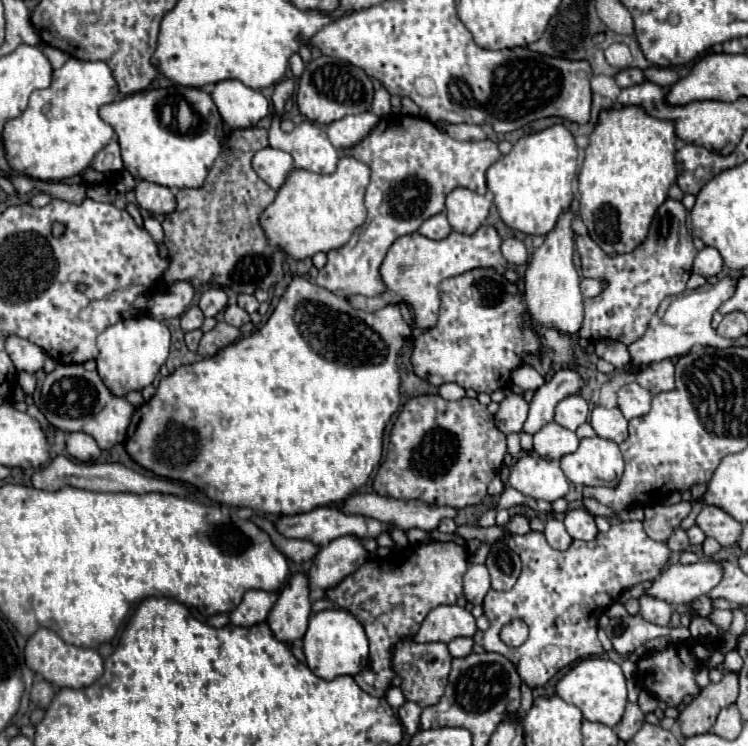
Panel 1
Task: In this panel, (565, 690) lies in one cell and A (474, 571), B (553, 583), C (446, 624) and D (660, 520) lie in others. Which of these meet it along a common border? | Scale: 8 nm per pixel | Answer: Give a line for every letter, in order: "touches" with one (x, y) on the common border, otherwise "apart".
A: apart
B: touches (584, 657)
C: apart
D: apart

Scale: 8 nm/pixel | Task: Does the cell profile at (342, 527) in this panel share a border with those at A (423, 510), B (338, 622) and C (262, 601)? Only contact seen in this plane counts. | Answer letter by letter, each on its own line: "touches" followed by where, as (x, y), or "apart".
A: touches (364, 515)
B: apart
C: apart

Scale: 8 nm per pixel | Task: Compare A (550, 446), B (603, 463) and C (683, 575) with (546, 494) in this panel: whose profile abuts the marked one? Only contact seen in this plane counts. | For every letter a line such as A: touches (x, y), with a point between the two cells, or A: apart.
A: touches (544, 457)
B: touches (563, 472)
C: apart

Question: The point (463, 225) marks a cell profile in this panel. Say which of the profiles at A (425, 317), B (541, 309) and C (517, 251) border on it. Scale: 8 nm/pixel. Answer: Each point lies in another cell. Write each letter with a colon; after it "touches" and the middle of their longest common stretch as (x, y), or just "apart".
A: touches (470, 233)
B: apart
C: apart

